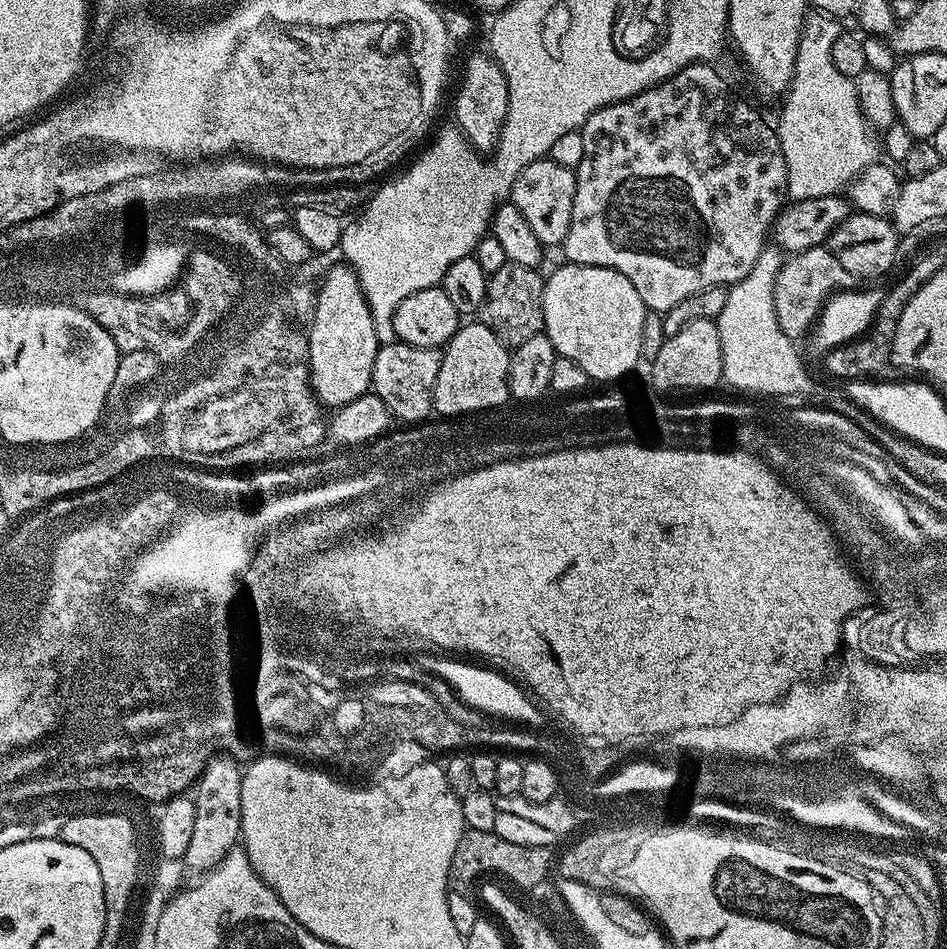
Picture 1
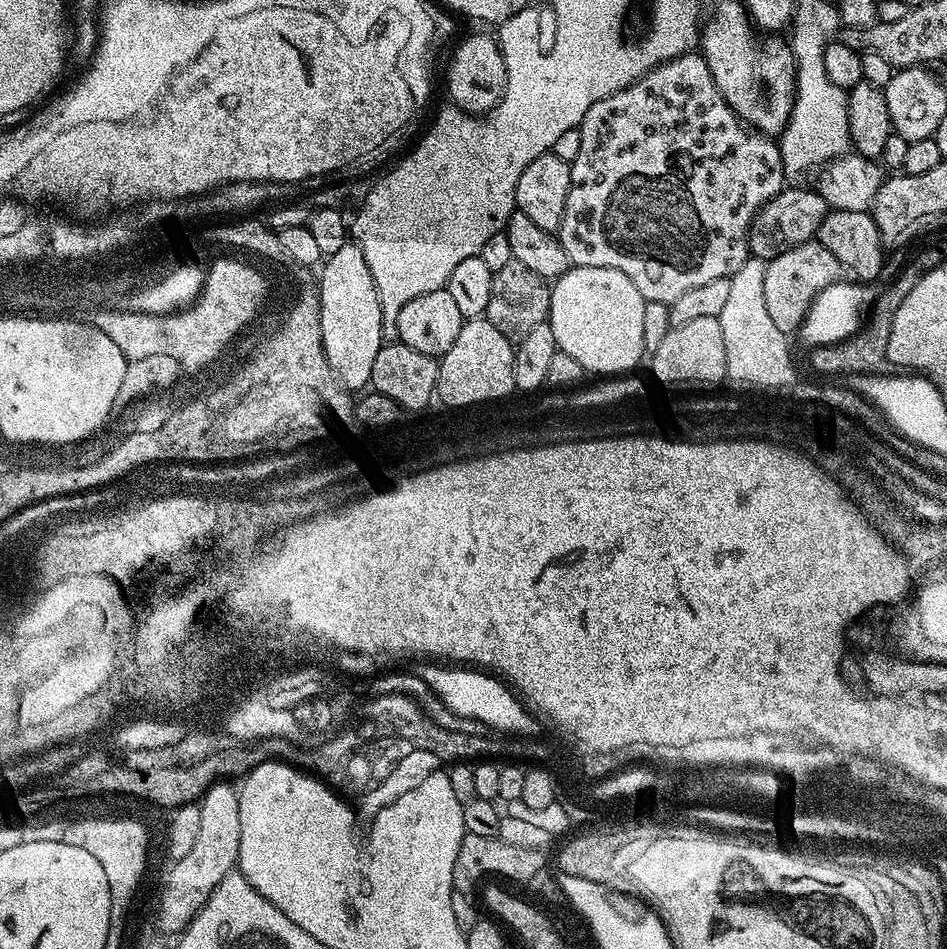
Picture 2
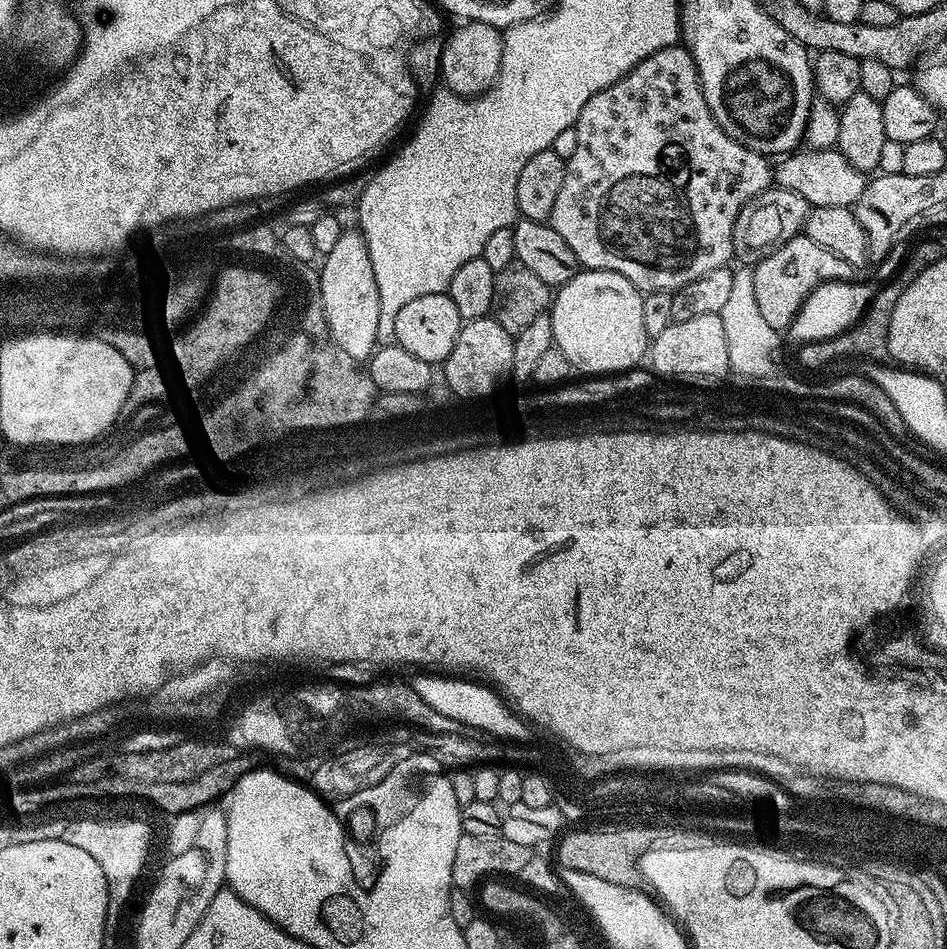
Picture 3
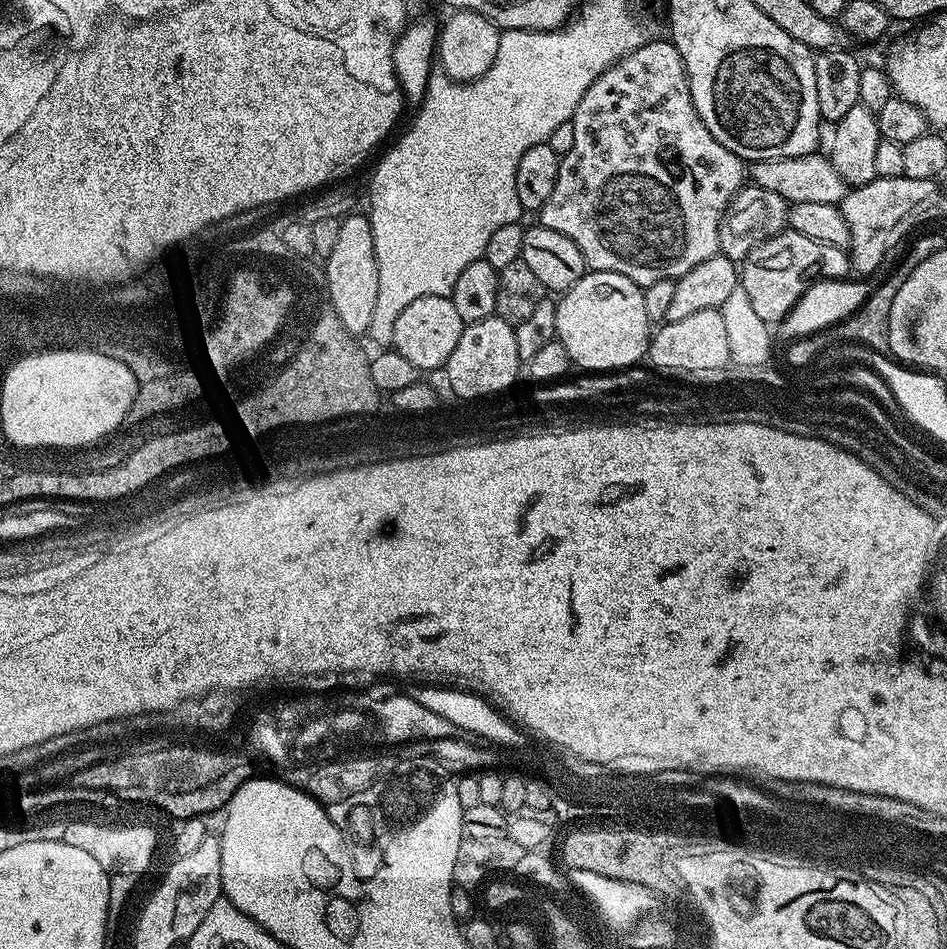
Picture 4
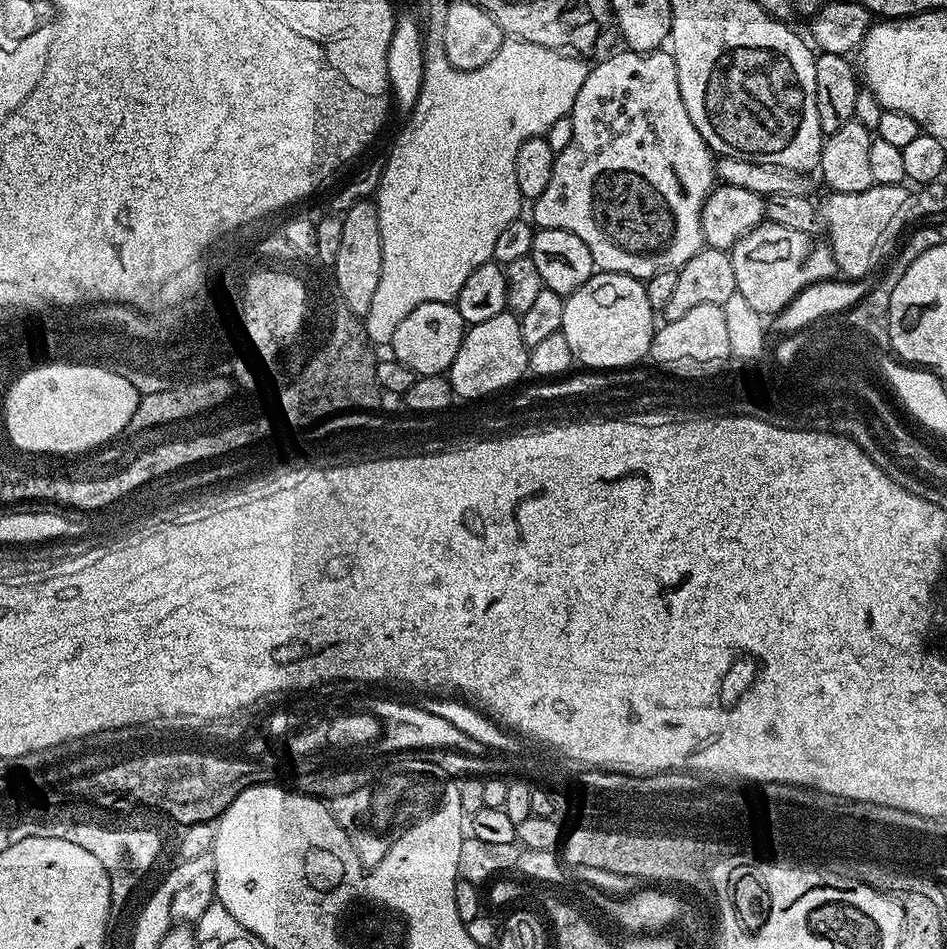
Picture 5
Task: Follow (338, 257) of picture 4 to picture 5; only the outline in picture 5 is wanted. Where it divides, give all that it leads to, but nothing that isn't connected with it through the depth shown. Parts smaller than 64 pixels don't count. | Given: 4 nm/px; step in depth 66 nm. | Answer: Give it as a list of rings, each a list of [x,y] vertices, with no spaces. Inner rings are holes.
[[[361,199],[343,211],[342,243],[330,272],[353,316],[362,318],[372,311],[370,302],[374,299],[374,290],[378,290],[378,278],[382,274],[382,234],[378,230],[378,210],[371,199]]]

